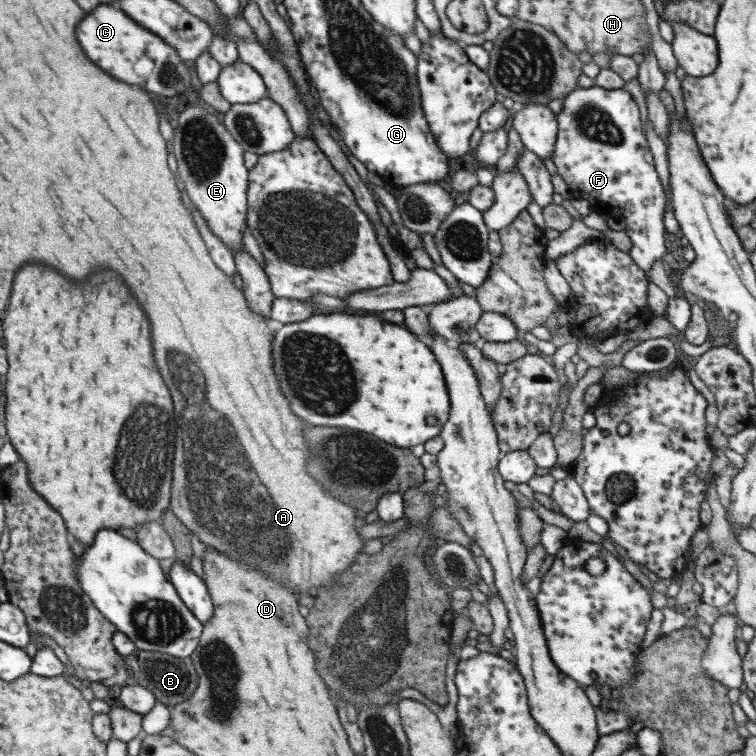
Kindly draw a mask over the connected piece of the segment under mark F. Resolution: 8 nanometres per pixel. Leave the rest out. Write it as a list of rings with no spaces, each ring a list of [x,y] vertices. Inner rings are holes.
[[[594,85],[591,88],[574,89],[563,98],[561,112],[556,115],[556,141],[550,159],[557,169],[556,174],[567,185],[570,198],[587,200],[590,210],[605,219],[619,218],[625,221],[624,232],[631,241],[627,254],[645,274],[652,262],[660,259],[667,251],[667,232],[662,217],[666,196],[653,166],[652,152],[641,133],[637,104],[625,88],[604,89]]]

